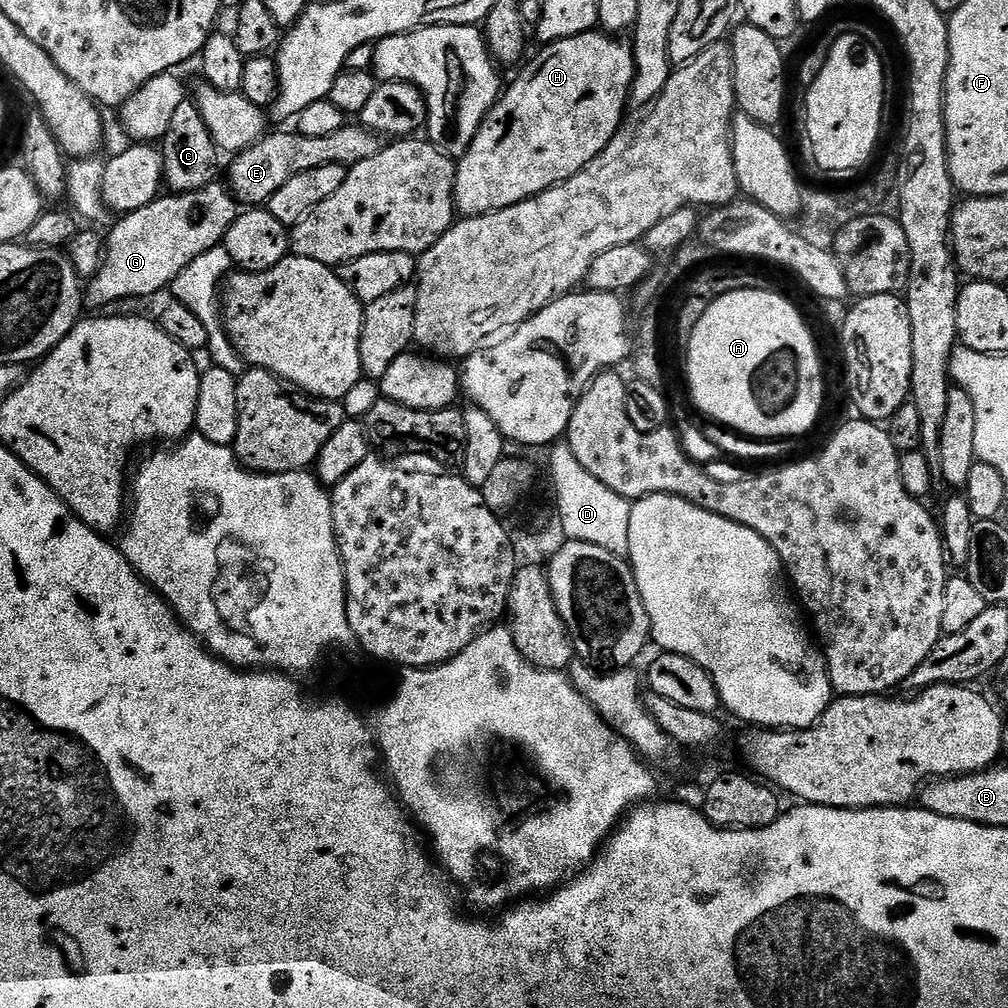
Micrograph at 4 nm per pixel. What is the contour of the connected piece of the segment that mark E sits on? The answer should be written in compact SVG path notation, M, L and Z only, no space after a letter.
M356 122L345 123L343 128L334 130L334 134L326 134L322 138L310 138L295 130L272 130L254 146L231 157L232 165L228 168L226 183L241 205L264 206L274 190L279 190L285 182L290 182L294 174L302 174L302 170L314 170L314 166L331 164L349 169L358 162L366 162L366 158L374 158L374 154L378 154L381 147L381 137Z

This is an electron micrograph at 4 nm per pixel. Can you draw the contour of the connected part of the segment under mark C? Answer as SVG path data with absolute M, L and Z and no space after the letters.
M186 98L179 104L170 121L170 130L166 130L159 149L164 155L164 184L169 193L193 192L202 190L202 186L217 183L216 171L220 168L222 153L210 130L206 130L206 121L202 118L202 110L198 110L195 99Z

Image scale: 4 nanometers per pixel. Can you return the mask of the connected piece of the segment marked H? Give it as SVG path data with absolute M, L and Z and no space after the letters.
M593 30L586 34L578 34L574 38L562 38L552 44L544 44L543 47L541 47L541 52L538 53L528 65L525 63L523 67L519 69L521 72L517 74L516 81L514 81L509 88L507 85L507 87L501 91L500 97L496 99L496 105L486 114L486 118L482 122L478 134L474 134L474 142L470 142L468 151L459 157L458 163L456 164L454 198L456 200L457 213L459 213L461 217L485 216L491 212L506 210L506 206L514 206L518 202L542 194L546 190L550 190L554 186L566 182L574 174L581 172L587 164L594 162L594 158L598 158L598 154L602 154L602 150L606 150L606 146L609 142L615 138L617 132L621 131L623 124L620 123L624 120L624 111L629 111L632 83L636 77L636 63L634 62L632 45L625 41L623 44L620 40L623 39L613 38L609 33L603 30Z

